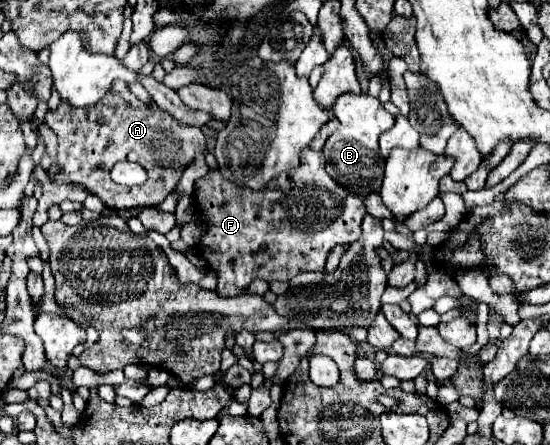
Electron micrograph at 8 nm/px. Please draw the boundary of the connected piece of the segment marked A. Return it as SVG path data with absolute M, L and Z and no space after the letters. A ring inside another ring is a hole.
M117 80L111 86L111 92L107 96L103 96L103 100L99 100L99 104L95 104L93 108L71 108L71 104L59 104L55 110L49 110L45 114L45 122L49 124L49 128L57 134L59 140L59 152L57 152L57 172L53 182L55 184L77 184L83 186L89 194L99 196L99 200L111 208L111 210L129 210L135 206L155 206L161 204L177 186L179 176L183 174L183 170L187 168L187 164L199 156L205 154L207 144L205 144L205 136L199 128L181 128L177 124L175 118L171 118L167 112L159 110L155 104L143 104L131 90L127 84L123 84L121 80ZM119 160L129 160L129 162L139 162L149 178L143 186L119 186L111 180L109 172L115 166L115 162Z

